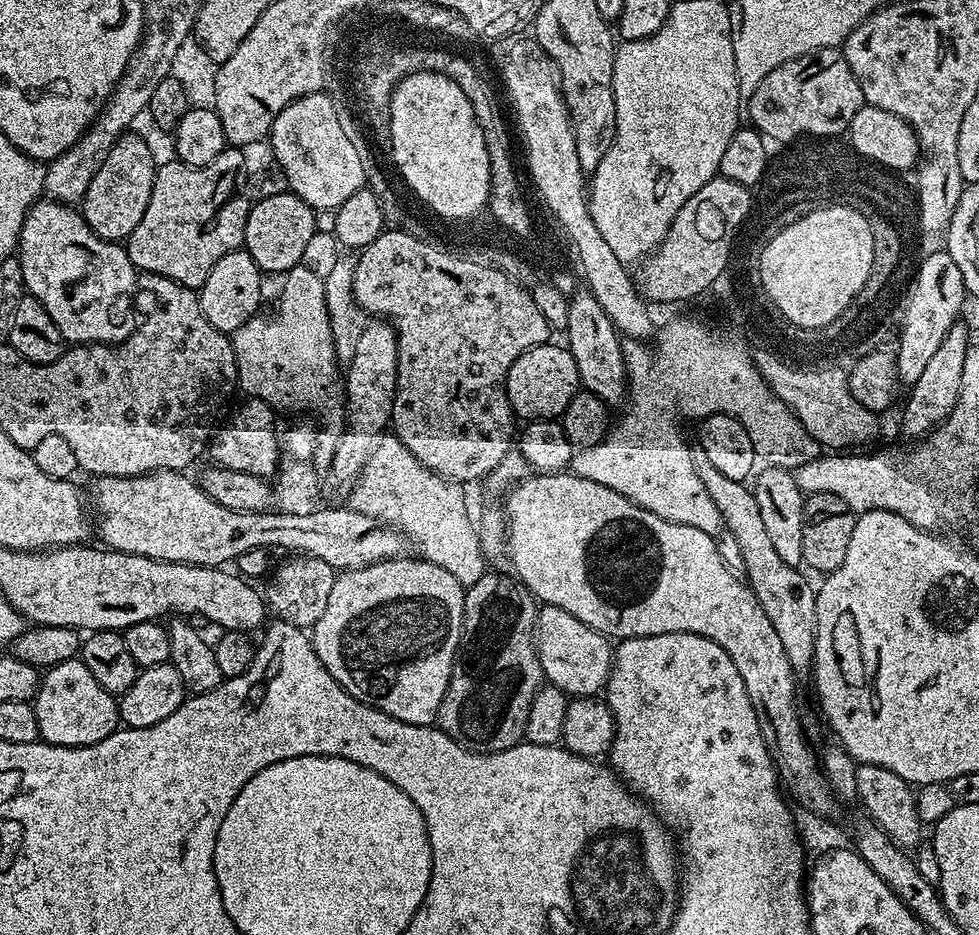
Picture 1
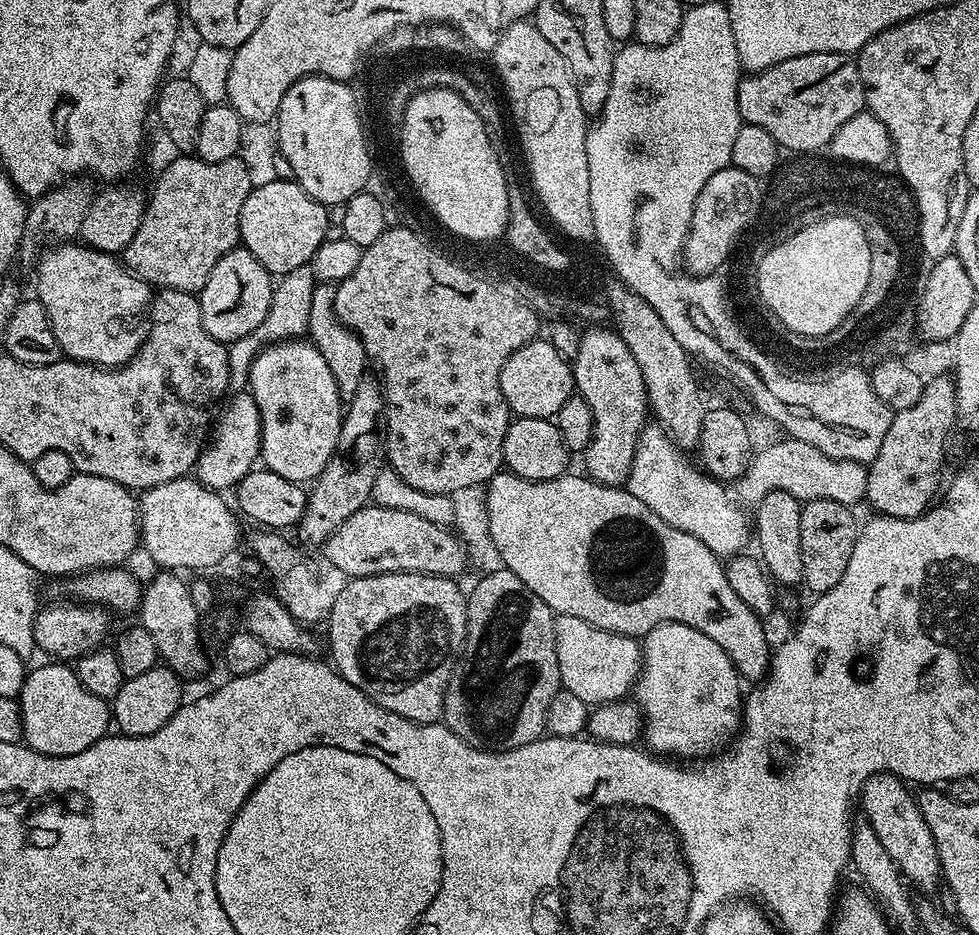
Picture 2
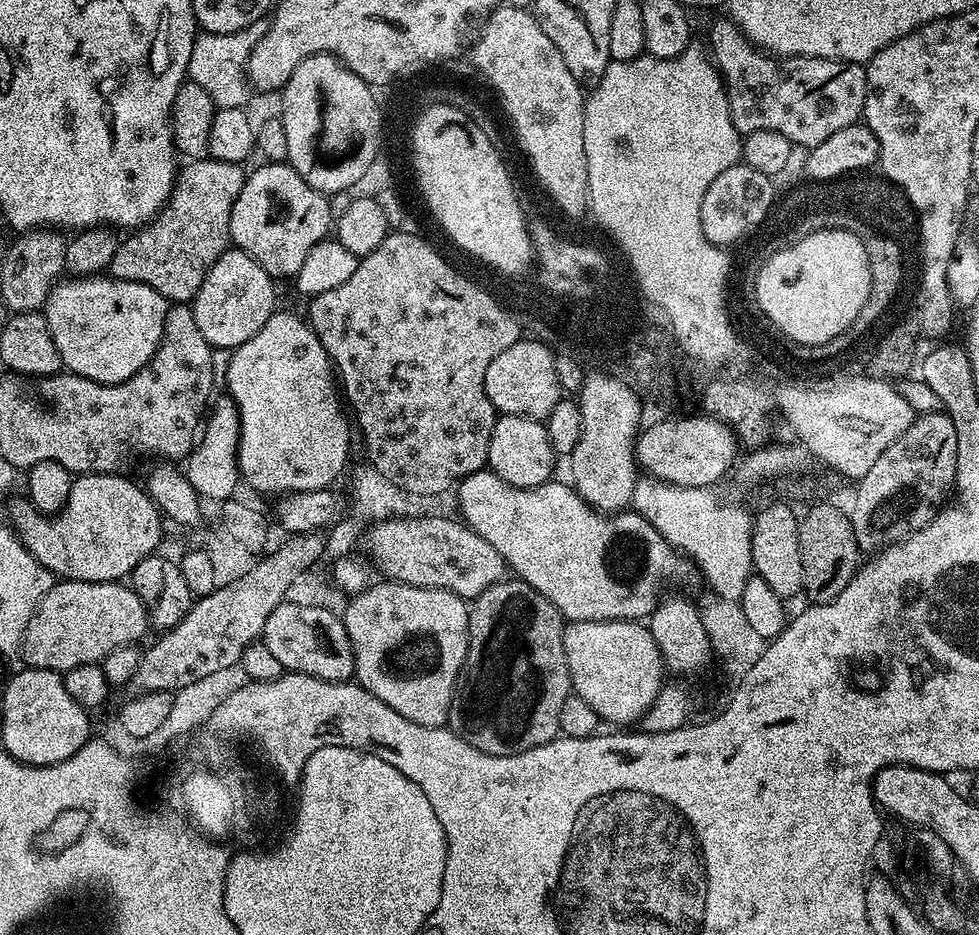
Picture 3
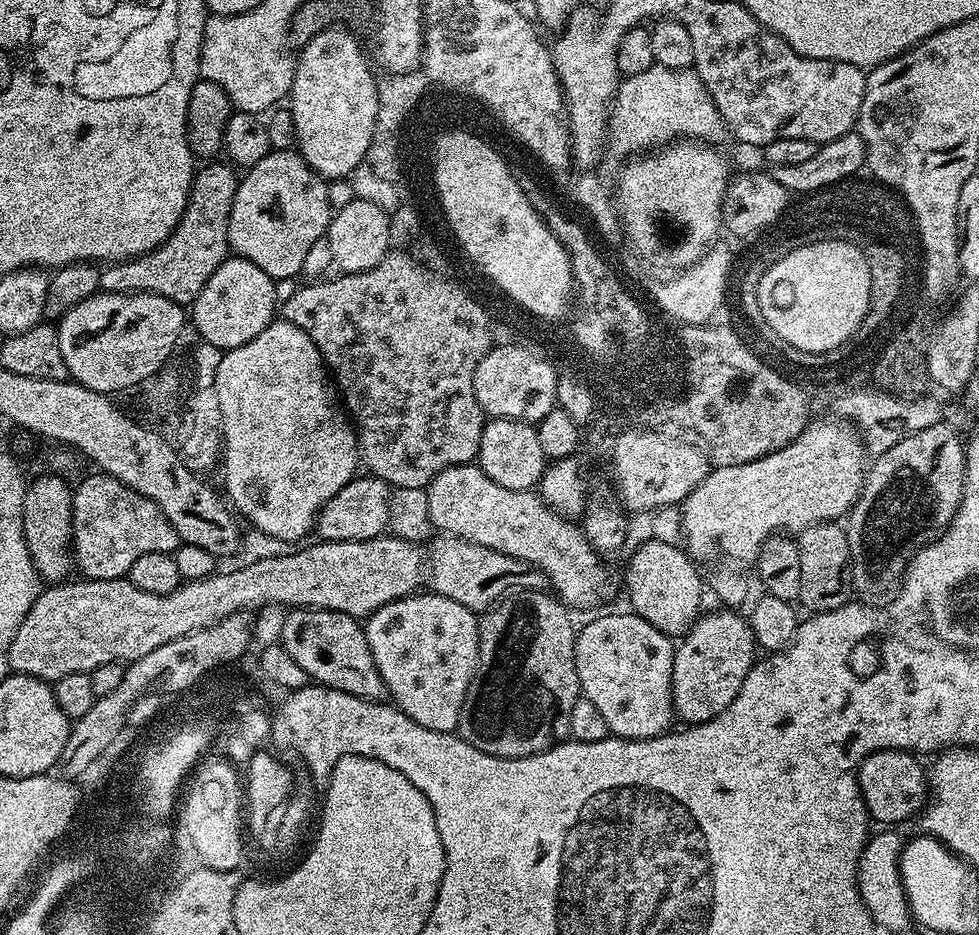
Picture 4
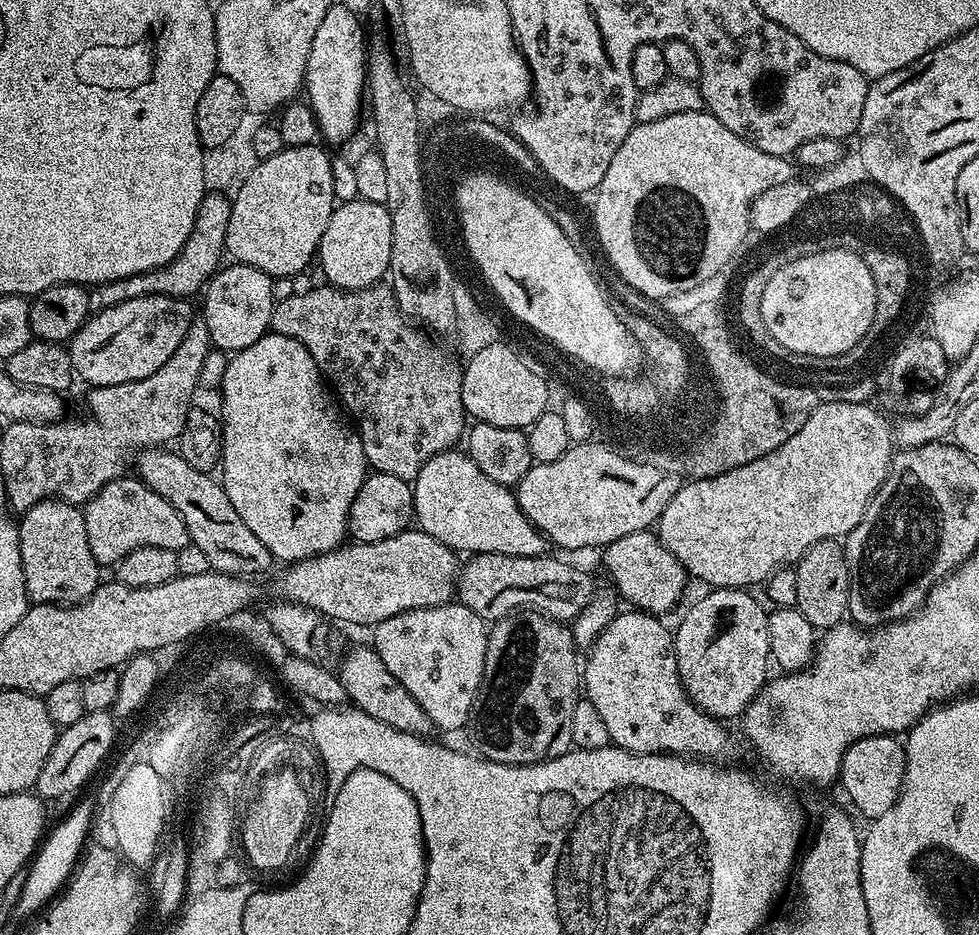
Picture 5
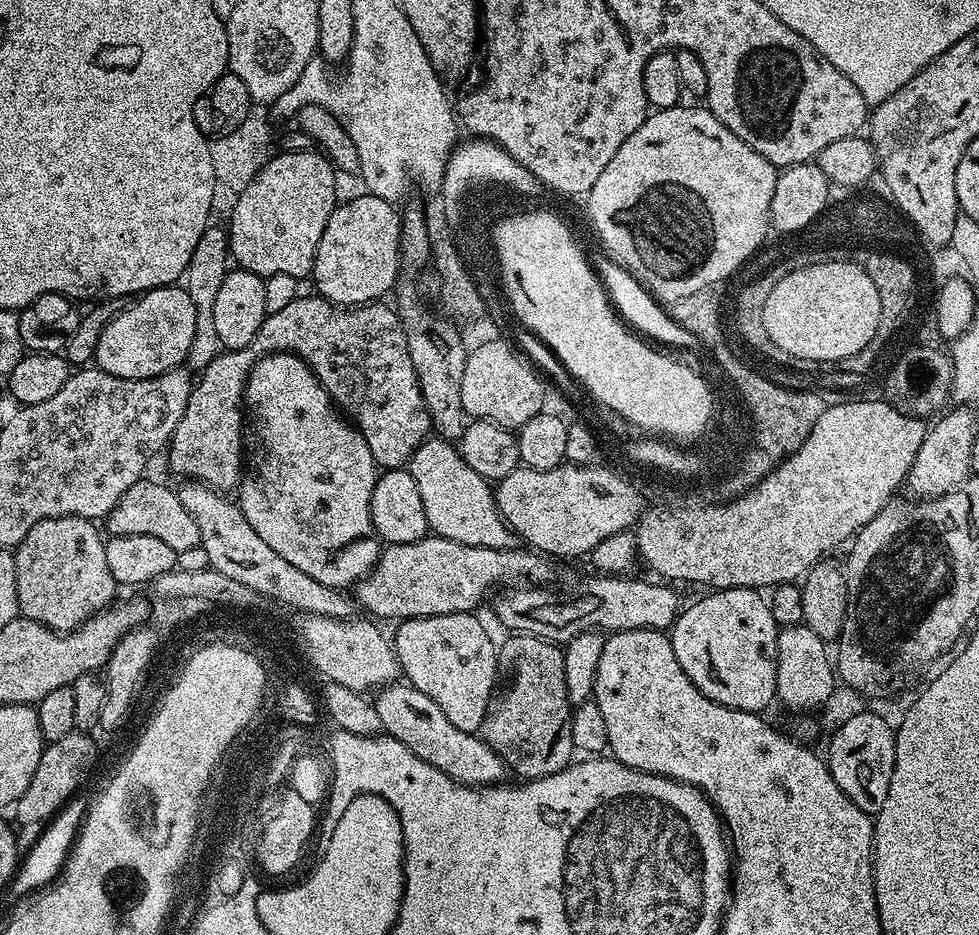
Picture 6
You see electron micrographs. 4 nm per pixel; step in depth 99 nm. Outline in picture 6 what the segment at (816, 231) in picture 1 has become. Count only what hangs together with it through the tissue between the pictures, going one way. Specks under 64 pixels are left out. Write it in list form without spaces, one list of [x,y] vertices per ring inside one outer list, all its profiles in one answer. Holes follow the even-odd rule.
[[[825,258],[819,262],[808,262],[803,268],[795,269],[785,274],[774,286],[774,290],[770,290],[770,294],[764,303],[762,310],[762,322],[766,326],[766,334],[768,335],[767,343],[776,348],[781,348],[788,356],[797,356],[800,360],[823,360],[829,362],[840,358],[850,358],[856,355],[864,346],[871,344],[872,337],[878,330],[878,322],[880,321],[880,307],[878,306],[878,289],[874,286],[874,282],[870,282],[870,274],[866,274],[863,263],[856,262],[851,264],[848,260],[831,260]]]

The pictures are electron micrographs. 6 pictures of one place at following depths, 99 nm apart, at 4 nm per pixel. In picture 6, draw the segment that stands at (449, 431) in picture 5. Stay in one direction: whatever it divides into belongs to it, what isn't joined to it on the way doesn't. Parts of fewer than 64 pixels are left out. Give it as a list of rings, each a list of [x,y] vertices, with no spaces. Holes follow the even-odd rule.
[[[319,294],[311,295],[288,300],[281,308],[273,307],[264,317],[262,326],[258,326],[258,334],[250,343],[244,348],[222,350],[199,373],[186,402],[186,410],[166,448],[168,464],[178,475],[184,476],[180,478],[205,484],[207,488],[214,488],[221,494],[231,493],[231,488],[233,491],[239,485],[242,465],[246,460],[245,377],[257,360],[272,352],[294,352],[309,364],[321,386],[360,431],[366,446],[370,446],[374,462],[381,469],[404,468],[417,446],[429,439],[432,419],[424,405],[420,383],[404,344],[404,331],[397,309],[392,306],[387,308],[384,302],[341,306],[332,304]]]

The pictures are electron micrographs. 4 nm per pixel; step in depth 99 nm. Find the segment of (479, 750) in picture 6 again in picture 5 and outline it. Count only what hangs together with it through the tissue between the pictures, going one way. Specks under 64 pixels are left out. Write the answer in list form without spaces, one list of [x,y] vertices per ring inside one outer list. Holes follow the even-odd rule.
[[[375,647],[350,649],[340,668],[338,667],[338,675],[348,700],[366,714],[370,714],[370,718],[378,718],[378,722],[386,722],[386,726],[394,726],[396,730],[415,736],[427,737],[433,731],[430,718],[426,718],[422,706],[418,706],[418,702],[410,698],[410,690],[406,690],[406,686],[402,686],[402,682],[398,682],[398,678],[394,678],[390,670],[386,670],[386,662],[382,662]]]

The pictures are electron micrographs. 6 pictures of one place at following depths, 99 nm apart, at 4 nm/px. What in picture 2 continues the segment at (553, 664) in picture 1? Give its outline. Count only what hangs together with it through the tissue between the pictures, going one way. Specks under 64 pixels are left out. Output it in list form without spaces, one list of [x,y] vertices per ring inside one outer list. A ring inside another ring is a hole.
[[[556,616],[556,653],[563,691],[582,698],[590,706],[614,704],[635,689],[642,667],[639,639],[602,630],[582,618]]]

